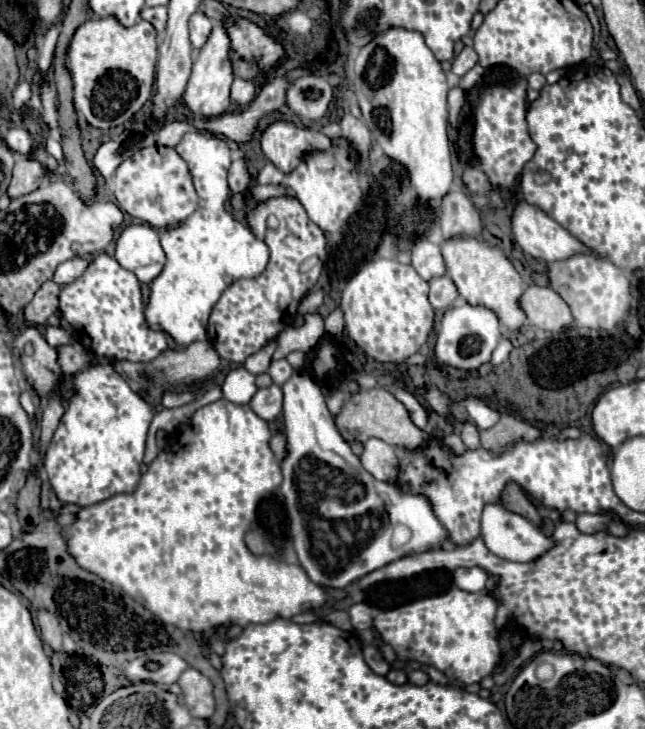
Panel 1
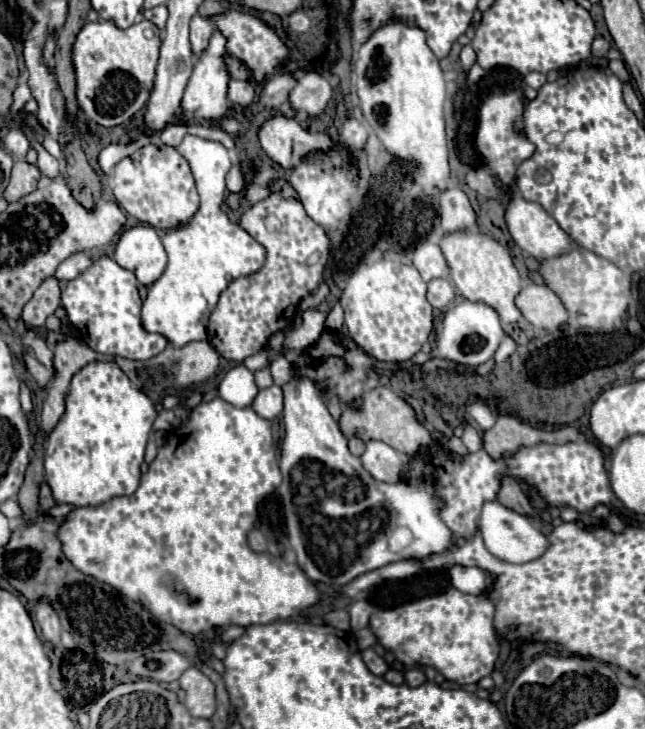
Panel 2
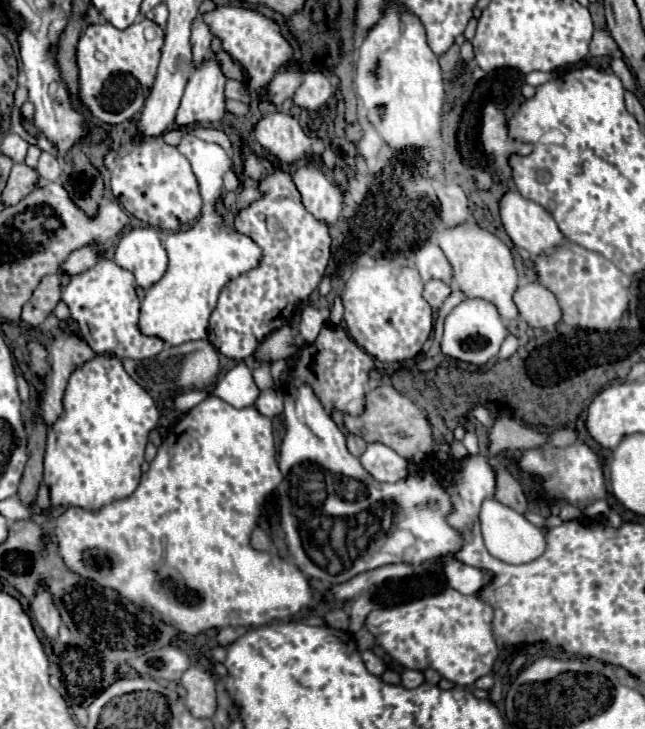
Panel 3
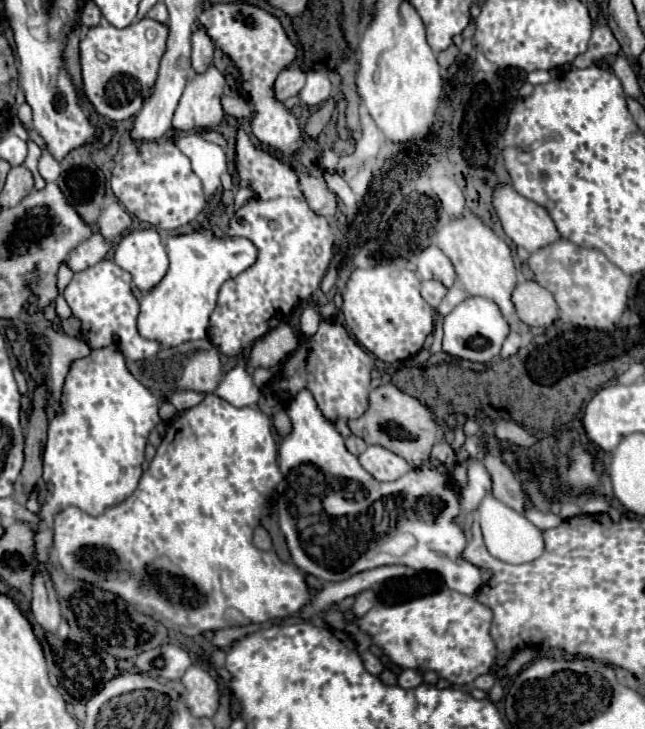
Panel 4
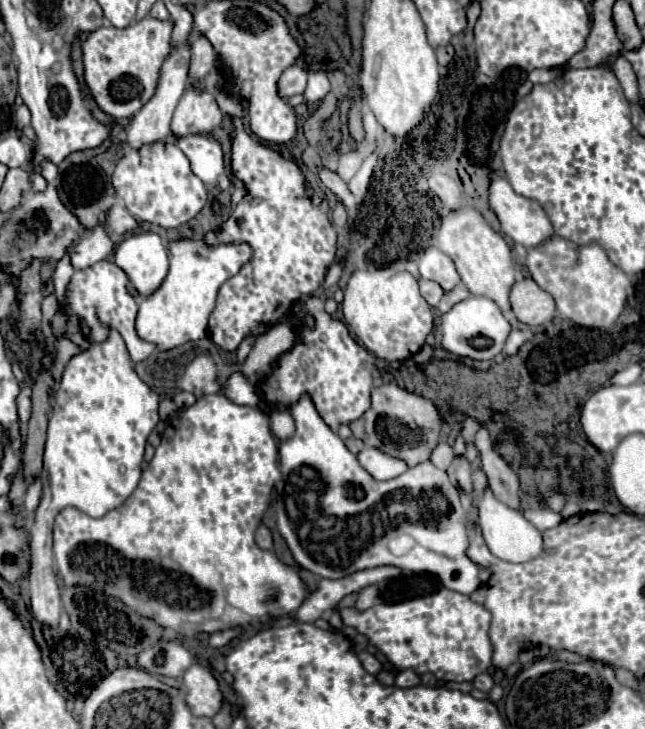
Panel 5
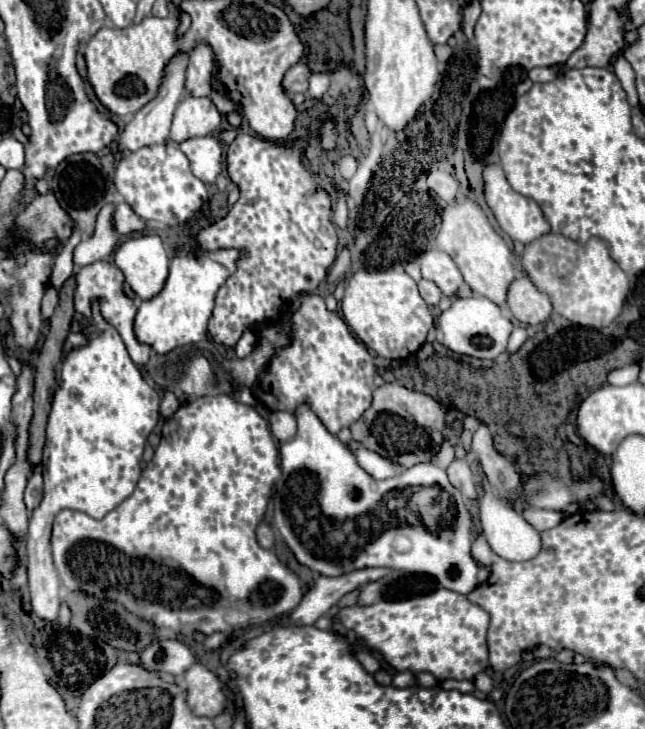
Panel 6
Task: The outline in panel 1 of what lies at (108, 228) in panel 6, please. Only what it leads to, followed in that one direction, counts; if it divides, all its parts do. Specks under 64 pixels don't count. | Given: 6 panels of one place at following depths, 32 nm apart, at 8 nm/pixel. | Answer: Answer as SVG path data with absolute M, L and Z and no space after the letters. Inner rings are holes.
M72 258L72 260L68 260L68 262L64 262L64 264L60 264L60 266L56 268L52 280L54 280L58 286L66 286L66 284L70 284L72 280L76 280L76 278L86 270L86 266L88 266L88 260L84 260L84 258Z

